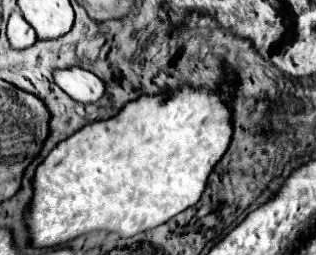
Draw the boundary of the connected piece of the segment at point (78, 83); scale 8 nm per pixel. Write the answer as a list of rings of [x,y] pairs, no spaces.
[[[82,67],[54,69],[52,75],[56,85],[80,103],[94,103],[104,95],[102,79],[98,79],[92,71],[86,71]]]

